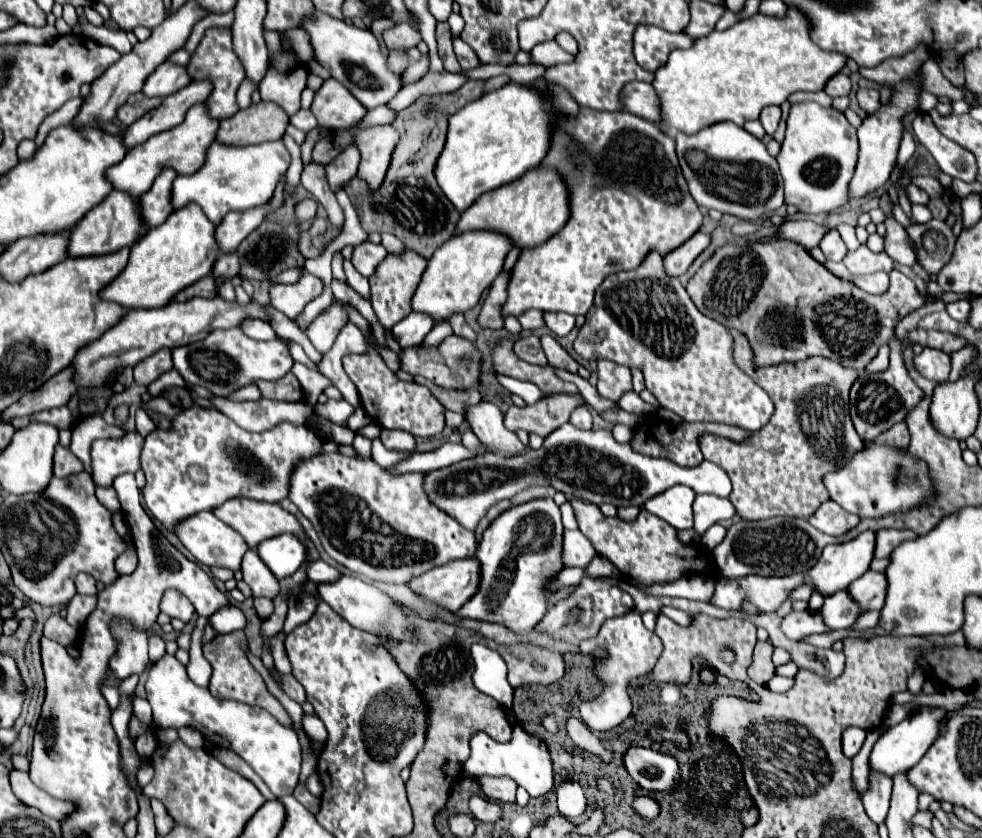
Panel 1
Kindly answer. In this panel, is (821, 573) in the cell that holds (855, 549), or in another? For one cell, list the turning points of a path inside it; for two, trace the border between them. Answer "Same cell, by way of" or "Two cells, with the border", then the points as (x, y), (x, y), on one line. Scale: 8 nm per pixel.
Same cell, by way of (843, 568)

